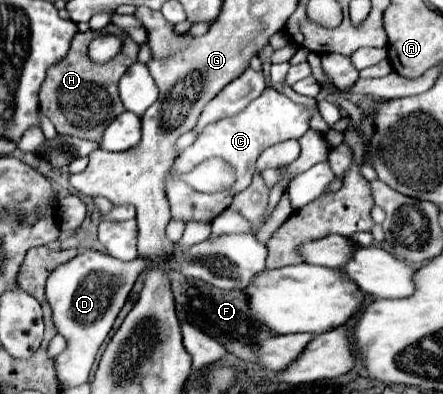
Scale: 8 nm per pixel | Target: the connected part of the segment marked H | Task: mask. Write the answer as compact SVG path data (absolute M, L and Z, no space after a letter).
M89 29L85 33L77 33L71 41L69 53L61 61L49 67L47 77L41 85L41 91L39 91L41 111L51 119L57 133L67 133L67 135L99 141L99 137L103 135L103 129L115 117L119 117L119 113L125 111L119 99L117 83L119 83L119 77L137 61L139 45L135 45L135 41L123 35L123 65L95 63L89 59L87 47L89 47L89 41L99 35L105 35L105 29L103 31Z

